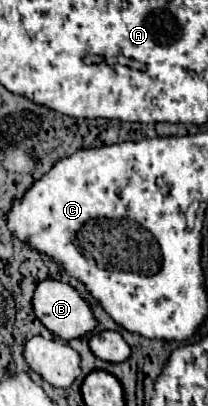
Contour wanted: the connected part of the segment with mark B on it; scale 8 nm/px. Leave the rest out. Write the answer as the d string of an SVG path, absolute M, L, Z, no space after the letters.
M42 280L42 282L38 282L38 286L34 290L34 296L32 296L32 308L34 308L34 316L52 334L60 336L66 342L72 340L72 338L86 336L96 326L96 320L92 316L92 310L88 306L88 302L84 302L70 284L64 284L64 282L58 282L58 280Z

